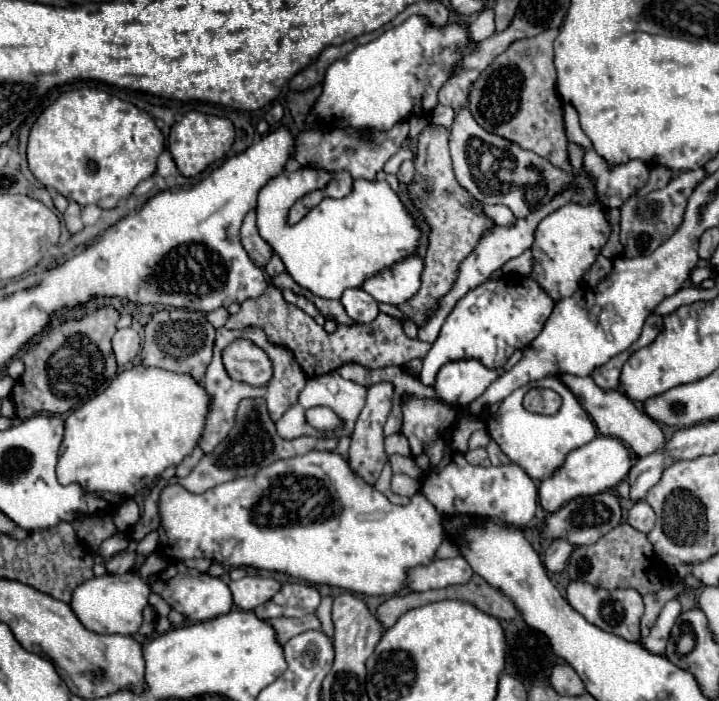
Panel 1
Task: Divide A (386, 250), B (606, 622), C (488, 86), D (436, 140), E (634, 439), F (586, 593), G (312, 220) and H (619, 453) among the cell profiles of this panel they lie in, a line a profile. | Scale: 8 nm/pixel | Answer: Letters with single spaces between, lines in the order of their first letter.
A G
B F
C
D
E
H

